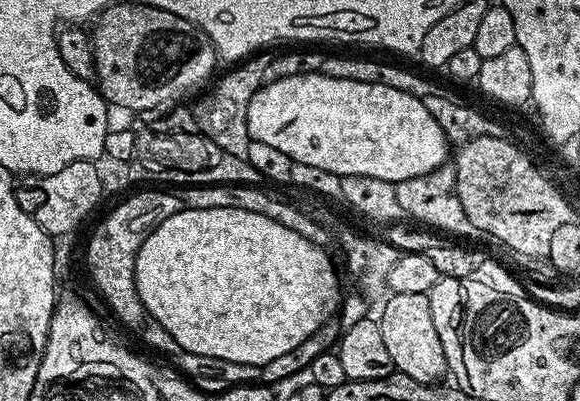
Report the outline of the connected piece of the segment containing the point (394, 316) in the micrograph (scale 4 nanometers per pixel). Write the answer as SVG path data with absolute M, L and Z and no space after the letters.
M423 293L390 294L384 300L379 322L383 329L383 342L391 353L394 368L407 377L415 377L420 383L436 384L446 378L447 368L443 341L435 333L435 321L431 321L431 305L428 295Z

